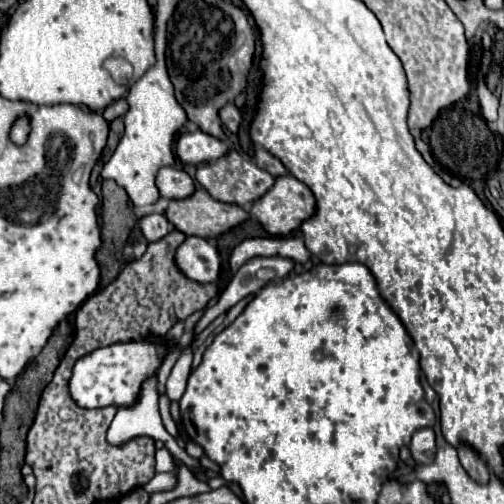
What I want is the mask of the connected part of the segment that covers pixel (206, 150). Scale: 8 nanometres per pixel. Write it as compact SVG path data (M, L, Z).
M201 130L183 132L177 140L177 156L183 164L209 164L227 154L227 144Z

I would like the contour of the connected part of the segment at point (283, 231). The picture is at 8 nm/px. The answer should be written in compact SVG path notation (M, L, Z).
M281 176L251 210L271 236L287 236L315 214L315 196L295 176Z

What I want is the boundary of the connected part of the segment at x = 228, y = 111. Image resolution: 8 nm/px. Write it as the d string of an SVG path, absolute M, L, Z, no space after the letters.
M225 104L219 112L223 124L231 130L231 132L237 132L239 130L239 124L241 124L241 110L235 106L235 104Z

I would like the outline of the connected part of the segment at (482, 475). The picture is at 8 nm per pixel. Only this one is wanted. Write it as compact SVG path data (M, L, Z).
M459 446L457 448L459 452L459 460L461 460L461 466L465 468L465 472L479 484L489 484L491 480L491 472L487 468L487 464L469 448L469 446Z

